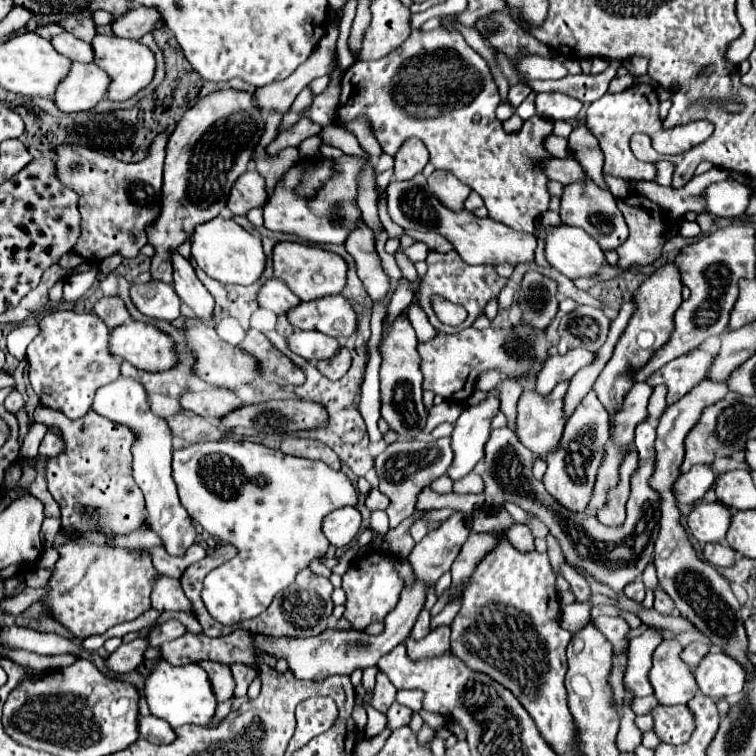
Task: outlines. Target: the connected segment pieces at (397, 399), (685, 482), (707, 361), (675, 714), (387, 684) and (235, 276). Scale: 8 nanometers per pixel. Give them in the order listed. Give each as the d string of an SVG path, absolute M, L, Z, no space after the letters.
M401 312L392 325L387 325L383 319L382 343L382 367L380 367L380 395L382 395L382 417L388 423L388 427L402 437L416 437L424 431L428 411L422 401L422 371L420 371L420 355L416 351L418 339L416 333L408 321L408 317Z
M694 465L688 473L682 473L674 485L678 503L696 503L704 499L708 489L714 485L714 479L710 465Z
M696 349L694 353L688 353L686 357L680 357L678 361L670 361L666 367L658 369L648 381L650 385L664 383L668 387L668 405L682 399L692 387L696 387L700 381L706 379L714 353L708 353L704 349Z
M688 705L658 707L652 711L654 733L672 745L682 745L694 731L694 715Z
M378 673L378 677L376 677L376 689L374 689L374 697L372 697L372 705L380 713L386 715L386 711L394 703L394 695L396 695L396 687L392 685L392 681L386 677L386 673Z
M214 217L212 221L206 221L198 225L192 241L192 257L196 263L216 281L220 283L232 283L232 285L252 285L256 283L266 267L266 253L262 249L262 239L258 235L248 233L232 219Z

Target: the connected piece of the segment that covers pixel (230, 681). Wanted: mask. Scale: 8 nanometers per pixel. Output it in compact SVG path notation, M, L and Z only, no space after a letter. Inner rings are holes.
M202 661L202 669L208 671L210 683L214 685L214 693L218 693L218 703L230 699L234 695L234 677L228 665L214 663L214 661Z

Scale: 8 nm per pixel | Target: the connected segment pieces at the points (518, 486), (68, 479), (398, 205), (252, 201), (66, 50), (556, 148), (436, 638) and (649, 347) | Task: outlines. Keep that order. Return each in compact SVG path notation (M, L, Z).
M494 429L490 433L490 439L486 443L486 457L484 457L484 473L492 473L492 475L484 475L488 477L488 483L484 483L484 491L478 495L458 495L458 493L448 493L448 495L438 495L434 493L430 487L426 487L422 491L422 497L418 497L418 509L442 509L442 507L450 507L450 509L462 509L466 513L476 513L476 511L492 511L498 507L498 511L504 507L504 503L514 503L518 507L522 507L524 511L534 513L548 529L550 535L558 539L566 563L582 573L592 575L596 581L608 585L612 591L622 591L628 583L632 583L638 575L642 575L642 571L646 569L646 565L652 561L652 553L654 553L654 541L658 537L658 495L654 493L654 489L650 489L650 473L654 471L654 463L646 463L638 467L638 473L634 473L632 477L632 493L628 499L628 515L624 525L620 527L604 527L604 525L594 525L594 517L590 517L588 513L574 513L570 509L566 509L564 505L560 505L554 497L550 497L550 493L544 489L542 481L536 479L532 475L532 459L534 453L524 447L518 439L518 435L508 429Z
M38 405L34 411L34 419L40 423L48 423L50 427L56 425L64 433L66 451L58 457L48 459L48 491L56 499L62 509L62 527L70 533L80 531L108 531L114 535L128 535L144 523L144 497L132 477L132 453L130 447L134 443L134 433L124 425L112 423L106 417L88 411L80 419L68 419L62 411Z
M420 173L414 179L408 181L392 181L388 185L388 211L394 223L398 223L404 231L418 229L418 231L436 231L444 237L448 237L454 245L454 249L460 253L460 257L470 265L500 265L500 263L530 263L534 261L536 251L536 237L530 233L514 231L502 223L496 223L492 219L478 219L470 211L462 209L460 213L454 213L446 207L442 207L436 197L430 193L426 177Z
M248 169L234 183L234 189L230 191L230 197L228 197L228 209L234 215L246 215L250 209L262 207L266 201L268 201L266 181L258 171Z
M62 33L56 35L52 39L52 45L58 53L70 57L72 61L80 61L80 63L92 63L94 61L94 49L90 43L74 37L72 33Z
M548 135L546 137L546 149L550 155L554 157L568 157L568 141L564 137L556 137L556 135Z
M440 626L426 635L420 641L414 641L411 636L406 638L406 648L408 657L412 661L420 661L420 659L430 659L430 657L438 657L450 651L450 627Z
M672 263L660 267L650 279L646 279L638 287L638 291L634 295L634 301L638 303L638 311L632 315L624 335L616 343L612 359L606 363L606 367L602 369L600 377L594 383L594 391L598 393L598 397L600 397L602 405L606 407L606 411L610 413L610 423L614 421L614 415L622 409L624 397L632 389L634 375L638 373L638 369L642 369L652 359L652 355L662 345L666 345L666 341L670 339L670 335L674 331L674 313L682 303L680 291L682 291L680 273Z

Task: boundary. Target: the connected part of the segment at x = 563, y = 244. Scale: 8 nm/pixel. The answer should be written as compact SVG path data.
M552 227L546 233L546 259L568 279L596 277L606 257L594 237L578 227Z

